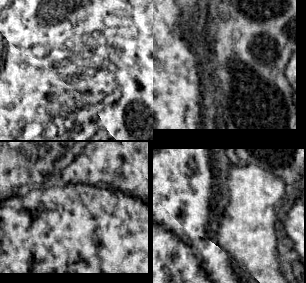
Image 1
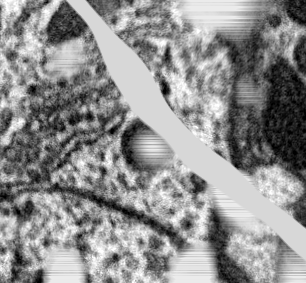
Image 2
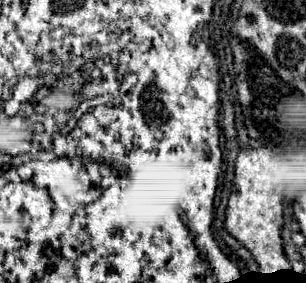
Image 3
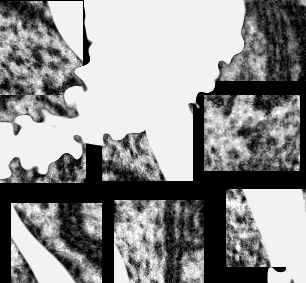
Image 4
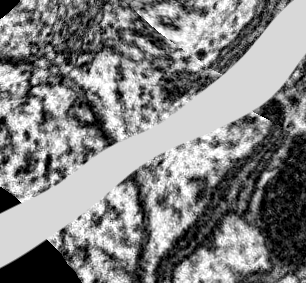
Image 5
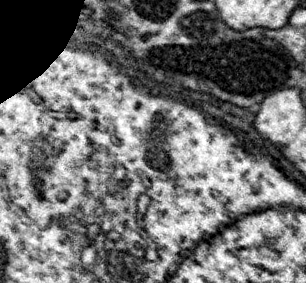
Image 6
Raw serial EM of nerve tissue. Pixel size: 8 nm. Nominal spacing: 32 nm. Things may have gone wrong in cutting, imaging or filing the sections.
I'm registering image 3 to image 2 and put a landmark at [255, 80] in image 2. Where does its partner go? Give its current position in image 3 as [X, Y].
[238, 72]

